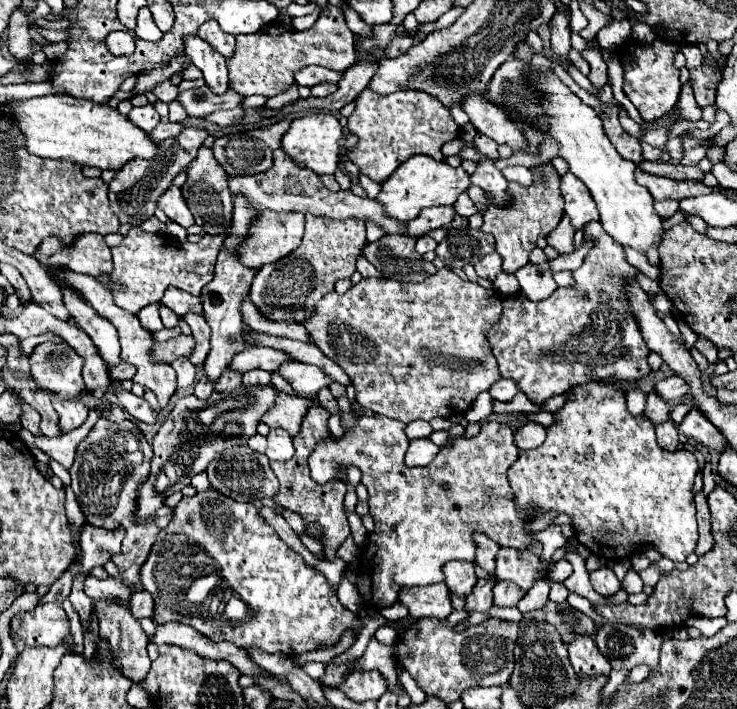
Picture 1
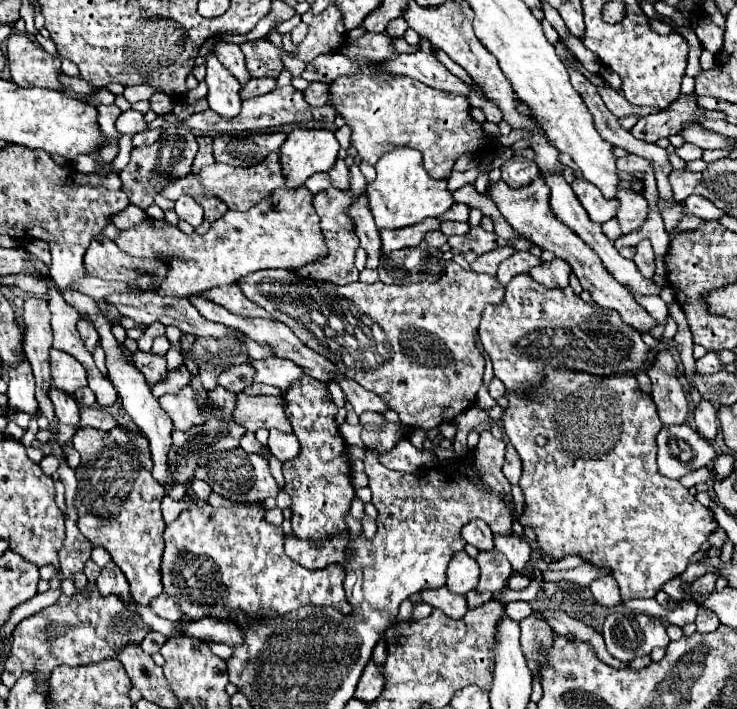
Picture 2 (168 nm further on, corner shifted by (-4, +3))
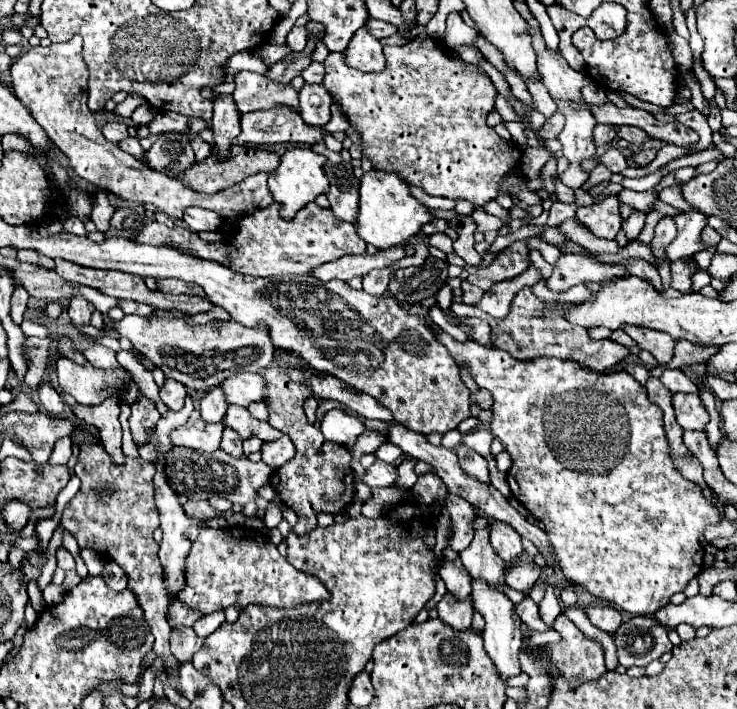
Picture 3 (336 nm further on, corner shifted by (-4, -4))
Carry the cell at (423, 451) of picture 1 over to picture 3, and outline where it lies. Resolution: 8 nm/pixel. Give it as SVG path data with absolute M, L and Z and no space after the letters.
M376 459L376 463L366 469L366 475L362 477L362 481L368 487L388 487L398 479L398 469L382 459Z

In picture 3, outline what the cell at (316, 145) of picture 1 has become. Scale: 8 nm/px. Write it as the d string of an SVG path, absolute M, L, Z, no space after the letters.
M308 145L304 147L292 147L288 149L282 159L280 159L280 165L276 171L270 173L268 177L268 187L272 189L272 195L274 195L274 201L282 203L282 217L286 219L292 219L296 209L302 209L308 201L314 201L316 195L320 193L326 193L328 187L330 187L330 181L326 177L326 171L324 171L324 163L326 163L326 157L312 151Z

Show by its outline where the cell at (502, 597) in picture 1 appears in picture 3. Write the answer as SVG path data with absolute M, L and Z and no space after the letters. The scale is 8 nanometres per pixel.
M516 563L516 565L510 565L508 573L504 575L504 581L508 587L516 589L516 591L522 591L524 595L534 587L534 583L538 581L542 573L542 567L534 565L534 563Z

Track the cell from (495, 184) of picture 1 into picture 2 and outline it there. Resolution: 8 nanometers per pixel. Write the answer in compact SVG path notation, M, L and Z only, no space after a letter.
M540 176L532 182L532 186L528 190L514 190L506 182L492 184L490 198L498 206L498 210L506 218L506 222L518 234L522 234L526 240L530 240L532 244L540 246L542 250L550 250L550 252L554 252L554 256L564 258L572 266L572 270L574 270L576 278L580 280L582 288L590 292L590 296L596 300L596 304L600 308L616 310L622 316L624 324L628 324L628 326L632 326L634 330L640 330L640 332L650 332L652 328L658 326L658 322L644 308L640 308L636 304L632 294L622 284L618 284L608 274L608 270L604 270L604 264L600 262L598 254L594 254L594 250L590 246L584 246L584 242L580 242L580 238L576 238L576 234L572 234L572 230L568 230L568 226L564 226L552 214L552 208L548 206L548 186L546 186L546 182Z

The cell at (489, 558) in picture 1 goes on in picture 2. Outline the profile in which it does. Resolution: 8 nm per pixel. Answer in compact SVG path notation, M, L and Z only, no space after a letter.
M472 520L472 522L468 522L464 528L462 528L462 538L468 542L468 544L472 544L472 546L476 546L478 550L482 550L482 552L486 552L486 550L492 550L494 548L494 544L492 544L492 532L490 532L490 528L486 526L486 522L484 520Z

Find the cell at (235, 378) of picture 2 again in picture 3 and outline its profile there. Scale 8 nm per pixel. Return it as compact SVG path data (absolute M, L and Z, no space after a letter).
M220 385L212 387L200 401L200 413L204 417L204 421L208 423L220 423L226 415L228 409L228 401L224 397L224 389Z

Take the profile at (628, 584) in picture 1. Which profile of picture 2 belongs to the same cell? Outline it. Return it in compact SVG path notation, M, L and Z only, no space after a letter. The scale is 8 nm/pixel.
M546 370L544 372L544 382L536 390L508 390L506 392L508 406L500 418L502 428L510 440L510 444L516 448L520 460L522 460L522 476L520 476L520 488L526 498L526 512L522 514L520 522L524 526L530 526L536 530L538 536L538 546L542 554L562 560L566 556L580 556L584 562L592 564L594 568L604 568L608 570L614 580L620 586L620 596L622 600L634 600L634 598L654 598L662 586L680 576L688 562L690 556L700 550L700 546L708 540L708 536L718 528L718 522L714 520L712 512L702 506L688 488L684 488L678 480L666 478L658 472L656 466L656 434L662 428L662 422L658 418L656 404L652 402L652 396L642 392L636 378L632 374L626 376L592 376L592 374L582 374L580 370Z

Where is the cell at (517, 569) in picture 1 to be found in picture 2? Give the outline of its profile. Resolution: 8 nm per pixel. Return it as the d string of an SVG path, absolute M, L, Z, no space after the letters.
M516 534L494 536L494 546L510 560L510 564L516 572L522 572L524 566L528 564L528 556L532 550L528 548L528 542L524 538L520 538Z

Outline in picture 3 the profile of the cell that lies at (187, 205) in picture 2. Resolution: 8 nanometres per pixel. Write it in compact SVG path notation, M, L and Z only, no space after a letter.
M188 207L184 211L184 217L182 217L184 225L188 229L192 229L194 233L200 233L200 231L216 231L222 217L218 213L212 213L208 209L200 209L200 207Z

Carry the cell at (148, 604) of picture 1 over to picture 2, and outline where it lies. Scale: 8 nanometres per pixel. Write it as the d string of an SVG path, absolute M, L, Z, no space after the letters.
M160 594L158 598L152 600L150 608L162 616L162 618L168 618L170 622L176 622L176 620L182 620L184 614L180 614L180 606L176 604L176 598L174 596L168 596L168 594Z

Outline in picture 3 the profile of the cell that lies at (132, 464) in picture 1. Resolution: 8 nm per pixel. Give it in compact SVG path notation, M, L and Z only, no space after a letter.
M88 443L88 445L80 447L80 455L78 455L78 461L74 465L74 473L80 477L82 487L76 493L76 497L68 503L68 507L64 509L64 515L60 519L62 527L76 537L80 549L88 547L88 549L92 549L100 555L106 555L108 559L112 559L114 563L118 563L126 571L128 589L136 595L136 599L138 599L138 603L144 611L144 617L146 617L146 621L152 629L152 635L156 637L154 653L162 655L165 671L176 669L179 661L170 651L170 631L172 631L172 627L166 621L166 609L168 609L168 603L170 603L170 599L168 599L170 595L168 595L168 589L164 585L166 583L166 573L164 573L164 567L162 567L160 557L158 557L158 543L152 537L152 533L160 525L158 509L154 505L154 487L152 487L152 475L156 473L154 465L144 461L142 457L128 457L128 455L126 455L126 463L118 465L118 463L112 461L112 455L100 443L92 443L92 445Z

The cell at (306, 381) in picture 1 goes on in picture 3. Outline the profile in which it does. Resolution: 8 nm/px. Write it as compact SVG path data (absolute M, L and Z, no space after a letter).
M238 373L222 381L228 403L248 407L252 401L264 399L268 383L260 373Z

